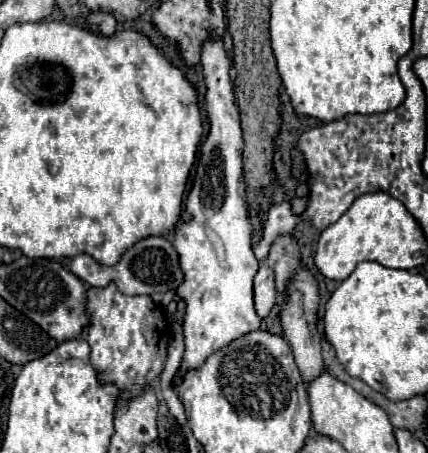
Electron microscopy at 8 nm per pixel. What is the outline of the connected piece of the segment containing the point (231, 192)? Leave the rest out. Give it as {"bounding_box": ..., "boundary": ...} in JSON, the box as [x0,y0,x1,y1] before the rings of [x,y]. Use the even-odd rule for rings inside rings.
{"bounding_box":[173,40,261,370],"boundary":[[[223,40],[205,42],[201,64],[207,86],[205,102],[211,130],[201,146],[193,188],[187,196],[187,212],[193,218],[175,226],[173,242],[185,274],[185,280],[177,290],[177,294],[187,302],[187,314],[183,320],[185,354],[181,364],[185,370],[199,368],[213,352],[247,332],[259,330],[261,326],[261,318],[253,308],[253,278],[259,262],[251,248],[253,228],[249,222],[241,168],[243,136],[233,94],[233,80],[229,76],[231,60],[223,50]]]}

